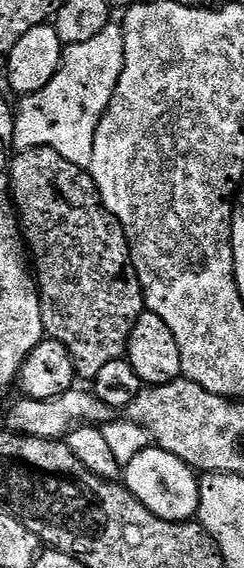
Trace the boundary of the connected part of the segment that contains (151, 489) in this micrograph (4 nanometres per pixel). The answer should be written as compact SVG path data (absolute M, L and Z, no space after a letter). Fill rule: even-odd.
M148 446L125 466L125 486L157 518L190 521L196 515L199 502L200 477L181 458L169 454L164 448Z

